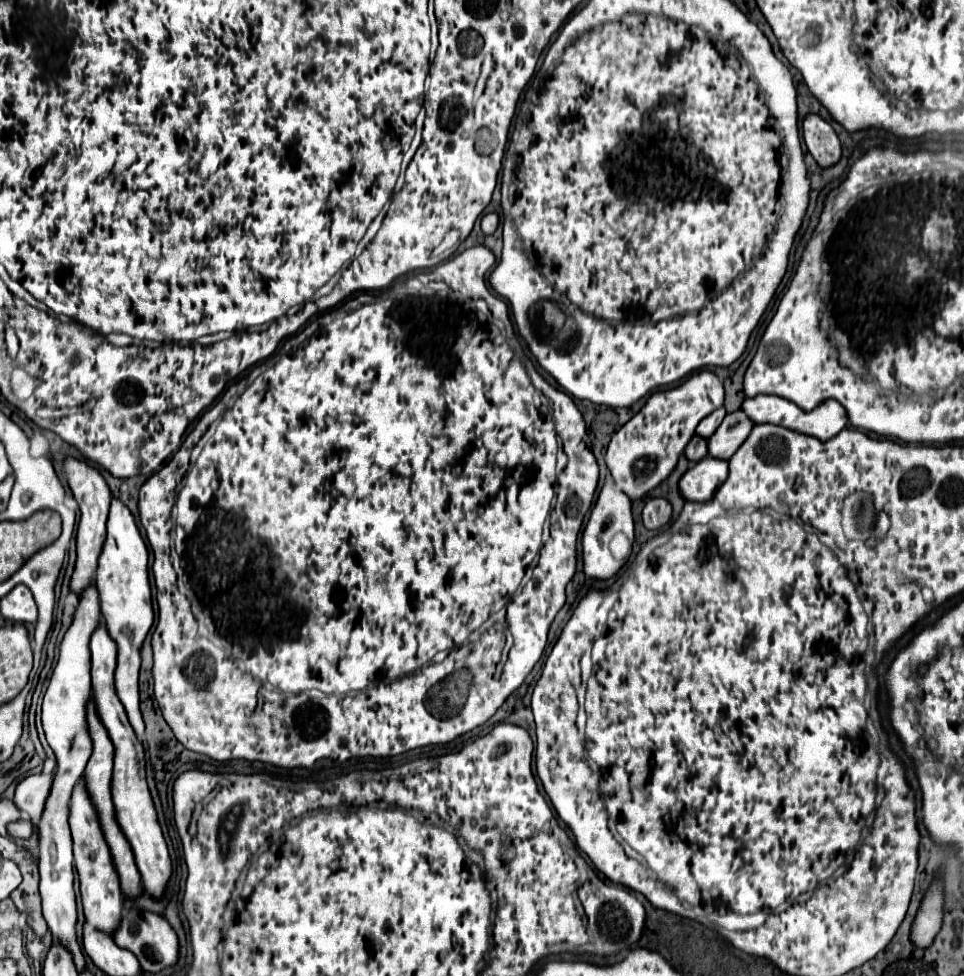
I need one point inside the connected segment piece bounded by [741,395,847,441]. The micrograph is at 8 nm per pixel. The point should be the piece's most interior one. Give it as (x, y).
(827, 420)

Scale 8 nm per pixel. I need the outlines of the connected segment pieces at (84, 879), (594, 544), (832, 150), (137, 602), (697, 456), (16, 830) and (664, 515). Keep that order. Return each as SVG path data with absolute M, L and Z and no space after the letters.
M83 783L77 785L73 791L71 803L69 803L69 825L73 835L73 853L75 853L75 869L79 873L79 885L81 885L81 901L83 901L83 913L87 925L93 929L111 935L117 931L123 919L123 897L119 889L117 871L113 867L111 851L101 835L101 825L97 819L97 811L89 799L89 793Z
M607 477L607 483L603 485L603 489L601 489L601 493L597 497L597 503L595 503L595 507L591 511L589 523L587 523L587 527L583 531L583 537L581 537L581 559L583 559L585 577L605 581L605 579L611 579L611 577L615 577L619 573L619 569L623 567L623 561L617 561L609 551L609 541L613 539L615 533L623 533L623 535L627 535L629 541L633 541L631 501L623 491L619 491L613 485L613 479Z
M807 115L803 121L803 139L819 167L833 167L841 159L841 143L833 127L819 115Z
M111 499L109 519L107 519L107 537L103 543L103 551L99 555L95 585L101 597L101 615L109 635L117 641L117 673L115 673L115 689L123 707L127 709L127 717L135 735L143 739L143 719L139 711L139 691L137 677L141 665L141 645L153 625L153 605L151 605L151 587L147 575L147 545L137 529L133 513L119 501Z
M695 435L695 437L689 441L687 449L685 449L685 457L687 457L689 461L701 461L703 457L707 457L707 439Z
M23 819L23 821L17 821L17 823L11 823L9 825L9 833L13 837L27 839L27 837L31 837L31 831L33 831L33 823L29 819Z
M663 497L657 499L649 499L647 505L643 507L643 525L647 529L661 529L663 525L667 525L671 521L671 503Z

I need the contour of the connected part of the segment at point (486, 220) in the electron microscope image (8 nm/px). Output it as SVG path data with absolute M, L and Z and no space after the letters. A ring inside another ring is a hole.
M487 213L487 215L481 219L481 231L483 231L485 235L491 235L491 233L497 229L497 225L499 225L497 213Z

